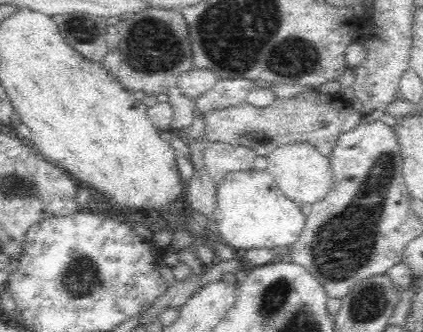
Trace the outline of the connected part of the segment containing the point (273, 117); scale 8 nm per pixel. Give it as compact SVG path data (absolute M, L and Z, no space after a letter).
M306 89L288 99L276 98L263 108L242 102L225 108L209 109L201 119L208 143L244 146L253 149L258 156L266 157L277 147L308 142L328 158L337 137L358 124L361 114L354 102L345 100L339 93L326 94Z

